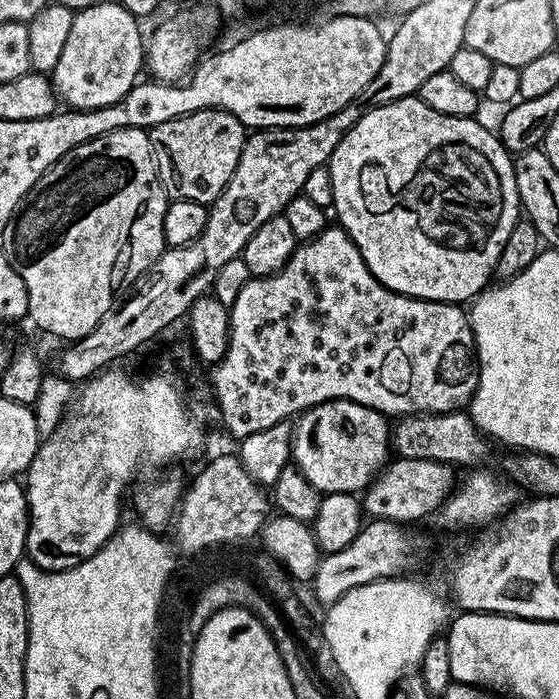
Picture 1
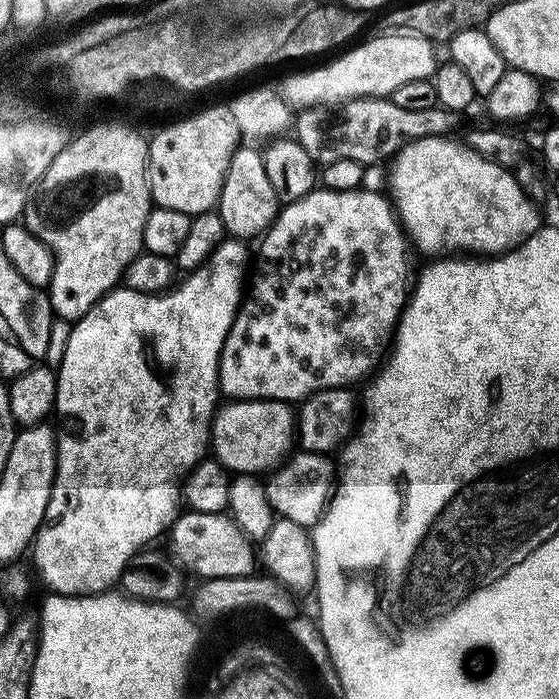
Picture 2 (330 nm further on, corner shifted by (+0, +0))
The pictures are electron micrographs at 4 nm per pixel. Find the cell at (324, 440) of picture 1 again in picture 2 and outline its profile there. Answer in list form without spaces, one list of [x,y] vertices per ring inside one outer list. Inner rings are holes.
[[[237,400],[223,405],[212,422],[211,455],[232,474],[275,469],[294,448],[294,412],[288,408],[283,400]]]

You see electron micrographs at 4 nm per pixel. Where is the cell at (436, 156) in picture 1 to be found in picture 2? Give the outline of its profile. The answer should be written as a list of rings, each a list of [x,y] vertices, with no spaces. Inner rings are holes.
[[[431,136],[430,138],[422,138],[421,140],[409,140],[404,147],[396,153],[394,163],[396,165],[392,168],[392,192],[394,197],[394,207],[400,217],[400,221],[407,235],[410,237],[411,243],[416,244],[424,252],[436,252],[432,254],[452,254],[455,248],[462,248],[463,253],[466,254],[503,254],[513,248],[516,248],[525,240],[530,239],[535,232],[539,232],[542,227],[540,221],[540,212],[537,201],[532,200],[531,197],[525,194],[522,186],[517,182],[515,175],[509,169],[503,168],[500,164],[495,164],[492,160],[487,160],[482,154],[475,152],[473,148],[469,148],[467,143],[460,144],[456,138],[449,138],[448,136]]]

